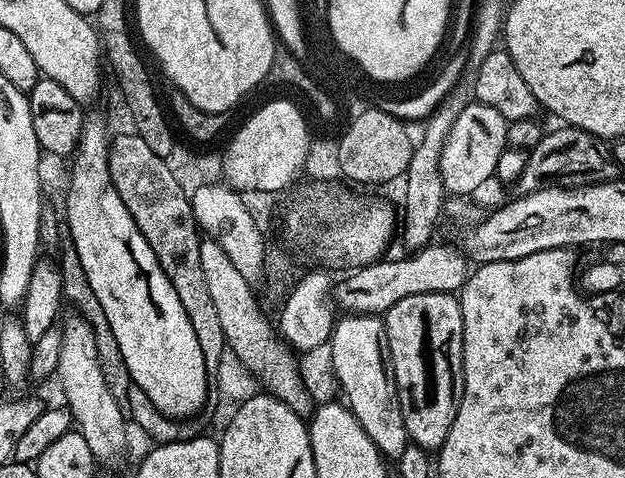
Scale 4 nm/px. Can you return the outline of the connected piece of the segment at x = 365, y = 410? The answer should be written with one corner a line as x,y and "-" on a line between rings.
344,314
335,324
329,344
332,349
332,369
335,373
335,381
341,395
343,391
344,397
342,396
342,398
345,400
346,406
351,408
357,421
361,421
361,429
365,429
365,433
369,433
369,437
383,454
384,460
399,460
401,453
405,453
405,449
409,446
409,440
401,401
397,397
397,385
393,377
391,359
387,355
386,322
377,315

